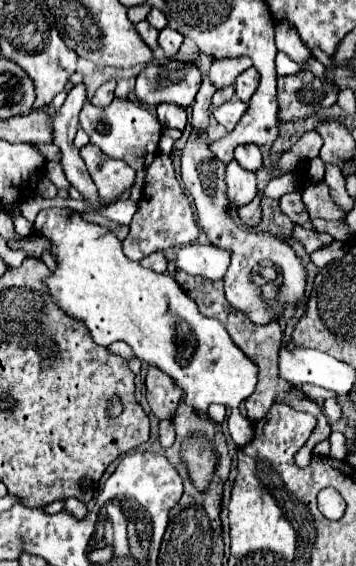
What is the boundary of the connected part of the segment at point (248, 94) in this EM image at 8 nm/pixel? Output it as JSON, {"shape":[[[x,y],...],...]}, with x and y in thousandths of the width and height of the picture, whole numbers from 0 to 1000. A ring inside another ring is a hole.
{"shape":[[[697,120],[691,127],[680,127],[669,138],[663,138],[663,170],[680,177],[680,180],[697,180],[708,173],[708,166],[719,163],[725,155],[725,141],[730,141],[730,131],[719,120]]]}

